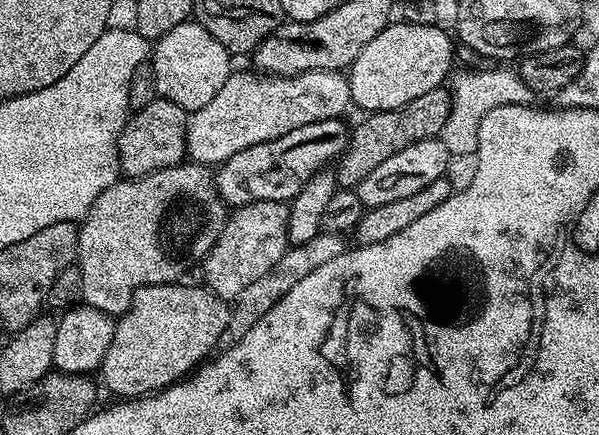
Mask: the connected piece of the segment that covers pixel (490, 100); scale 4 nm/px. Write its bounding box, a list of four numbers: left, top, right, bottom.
[439,65,534,156]

